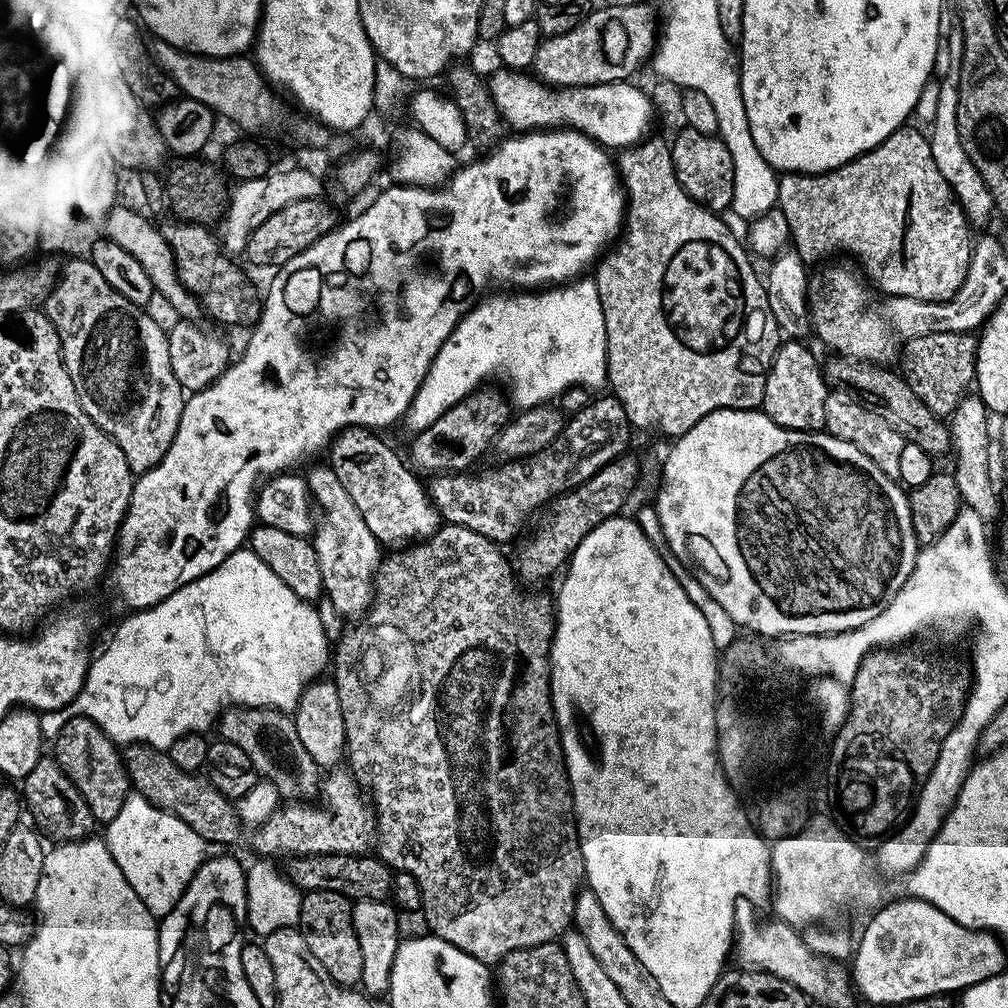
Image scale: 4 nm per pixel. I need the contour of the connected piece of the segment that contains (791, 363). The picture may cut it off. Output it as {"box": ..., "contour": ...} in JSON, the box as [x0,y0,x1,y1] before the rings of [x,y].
{"box":[762,338,830,432],"contour":[[[792,338],[777,348],[766,378],[762,410],[780,428],[792,428],[795,432],[814,432],[824,428],[826,398],[830,389],[824,381],[821,361],[816,361],[815,354],[800,343],[804,342]]]}

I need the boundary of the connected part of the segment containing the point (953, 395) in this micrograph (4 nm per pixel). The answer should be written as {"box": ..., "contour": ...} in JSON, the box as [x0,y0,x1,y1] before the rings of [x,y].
{"box":[902,332,977,417],"contour":[[[971,332],[936,333],[914,338],[903,345],[902,377],[910,390],[914,390],[914,394],[918,394],[918,398],[922,398],[922,402],[926,402],[936,416],[951,417],[960,400],[969,395],[976,378],[977,341]]]}

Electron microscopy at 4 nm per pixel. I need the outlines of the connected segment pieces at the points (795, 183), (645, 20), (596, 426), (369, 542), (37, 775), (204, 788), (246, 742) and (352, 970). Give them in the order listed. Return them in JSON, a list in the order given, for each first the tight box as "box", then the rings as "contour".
[{"box":[776,127,974,301],"contour":[[[908,127],[894,130],[894,134],[887,136],[881,144],[840,168],[815,174],[783,173],[779,177],[776,202],[789,223],[791,247],[804,259],[805,265],[819,265],[835,257],[832,256],[835,252],[853,252],[864,263],[867,279],[873,285],[876,283],[886,295],[925,301],[948,300],[966,278],[974,232],[934,162],[929,137]]]},{"box":[534,4,658,90],"contour":[[[612,4],[609,8],[589,11],[587,18],[570,34],[549,36],[541,39],[534,65],[534,72],[543,83],[559,90],[561,88],[581,88],[595,84],[613,84],[619,80],[631,81],[632,75],[645,63],[651,61],[658,47],[658,24],[652,17],[652,8],[648,4]]]},{"box":[426,394,634,542],"contour":[[[605,394],[601,400],[593,399],[581,412],[575,413],[567,421],[566,430],[560,433],[560,437],[546,450],[538,454],[528,456],[525,460],[510,460],[501,463],[500,468],[493,470],[489,476],[484,476],[481,480],[475,480],[472,474],[436,474],[431,477],[432,481],[427,481],[426,491],[428,497],[432,499],[432,505],[436,507],[440,514],[441,521],[466,526],[466,530],[474,530],[486,538],[497,542],[512,540],[520,532],[520,527],[539,513],[545,504],[553,501],[558,496],[577,488],[579,484],[585,484],[598,470],[602,470],[610,462],[614,462],[618,457],[625,455],[629,451],[628,439],[634,435],[634,429],[628,423],[626,410],[616,397]]]},{"box":[306,466,382,618],"contour":[[[324,466],[307,473],[306,483],[322,517],[314,543],[326,598],[334,604],[341,618],[360,616],[364,611],[365,615],[374,604],[373,585],[382,563],[382,545],[374,538],[374,534],[370,534],[370,526],[366,526],[362,514],[358,514],[358,506],[354,506],[350,494],[346,494],[346,486],[338,482],[338,474],[334,474],[331,467]]]},{"box":[22,755,98,841],"contour":[[[55,755],[41,756],[38,766],[34,766],[30,774],[26,774],[26,778],[22,781],[22,800],[27,811],[28,808],[32,811],[33,818],[37,820],[35,823],[45,833],[48,831],[53,836],[53,841],[85,840],[97,831],[98,825],[94,814],[90,814],[90,806],[86,806],[86,798],[80,793],[78,786],[74,786],[74,782],[66,778],[62,766],[58,766]]]},{"box":[122,744,242,845],"contour":[[[129,744],[123,749],[122,755],[133,789],[147,798],[155,808],[161,808],[182,818],[182,822],[186,822],[186,826],[190,826],[190,830],[194,830],[194,834],[201,836],[209,845],[228,844],[242,831],[240,819],[236,816],[235,803],[224,796],[222,790],[218,790],[218,786],[210,783],[207,775],[181,770],[174,766],[174,762],[170,762],[167,751],[151,748],[149,744]]]},{"box":[218,708,322,802],"contour":[[[226,708],[220,713],[218,721],[219,739],[228,743],[236,743],[246,750],[250,762],[254,762],[257,777],[269,780],[278,790],[281,801],[284,802],[312,802],[317,799],[322,788],[322,769],[316,765],[314,758],[306,751],[306,746],[298,738],[296,721],[287,712],[280,712],[277,708]]]},{"box":[299,890,362,986],"contour":[[[318,890],[304,892],[300,897],[299,930],[304,935],[306,946],[318,962],[334,978],[336,984],[356,986],[362,978],[362,946],[358,946],[358,934],[352,917],[353,901],[337,892]]]}]

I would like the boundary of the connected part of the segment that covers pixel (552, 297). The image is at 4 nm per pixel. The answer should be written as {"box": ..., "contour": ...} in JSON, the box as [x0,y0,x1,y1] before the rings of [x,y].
{"box":[418,278,607,428],"contour":[[[580,278],[535,294],[504,295],[508,296],[481,299],[465,316],[460,317],[456,329],[438,350],[418,393],[420,428],[438,422],[442,414],[461,404],[483,385],[480,384],[483,380],[491,376],[497,376],[508,387],[507,399],[520,410],[555,401],[570,388],[593,390],[607,385],[606,318],[602,314],[602,298],[598,298],[598,290],[591,279]]]}

